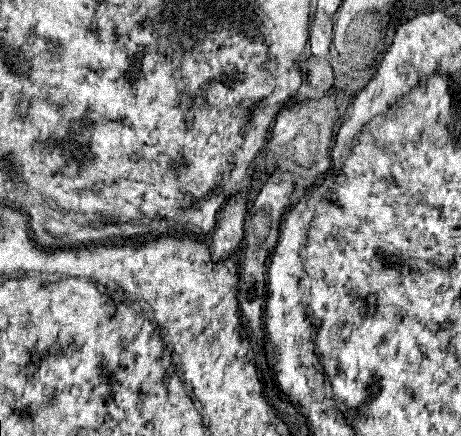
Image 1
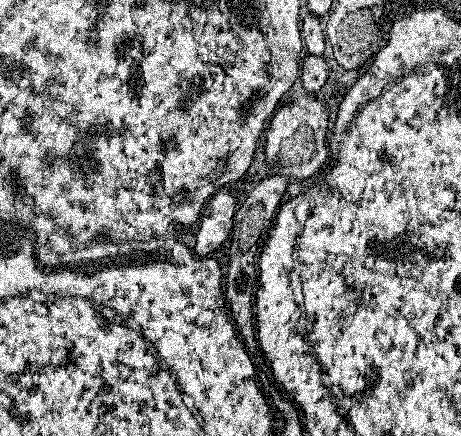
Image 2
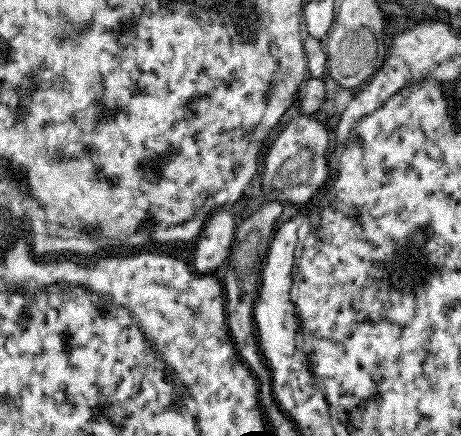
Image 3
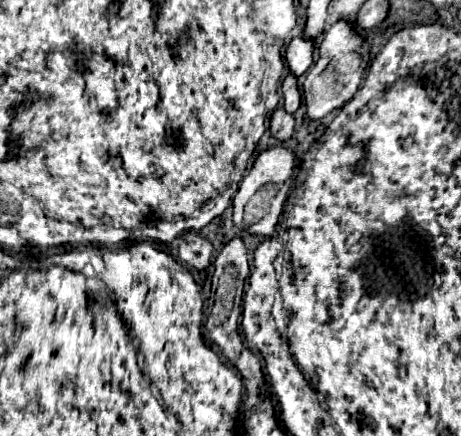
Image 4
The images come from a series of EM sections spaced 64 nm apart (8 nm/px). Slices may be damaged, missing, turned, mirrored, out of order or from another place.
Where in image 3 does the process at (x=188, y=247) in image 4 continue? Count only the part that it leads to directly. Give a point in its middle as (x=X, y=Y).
(x=215, y=243)

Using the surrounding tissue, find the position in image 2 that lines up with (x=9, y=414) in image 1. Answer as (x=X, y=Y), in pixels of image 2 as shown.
(x=8, y=421)

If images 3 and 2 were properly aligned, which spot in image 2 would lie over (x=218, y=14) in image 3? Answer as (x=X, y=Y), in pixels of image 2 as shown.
(x=216, y=0)

